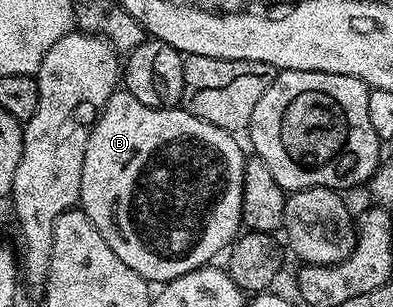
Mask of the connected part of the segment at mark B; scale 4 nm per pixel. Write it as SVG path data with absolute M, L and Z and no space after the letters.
M124 88L114 90L107 100L107 104L101 109L87 140L87 152L83 156L83 180L81 181L80 209L99 228L103 240L111 244L111 252L127 264L139 276L143 276L150 284L166 284L185 273L199 269L201 266L208 266L214 261L216 254L226 249L238 237L242 229L241 209L243 208L243 172L245 171L246 151L241 151L241 146L236 142L234 135L227 130L221 130L215 124L207 124L195 116L191 116L184 108L170 108L160 110L151 108L147 104L139 104L135 96L131 96Z

